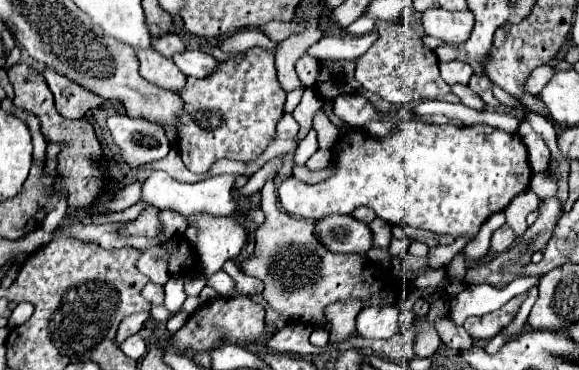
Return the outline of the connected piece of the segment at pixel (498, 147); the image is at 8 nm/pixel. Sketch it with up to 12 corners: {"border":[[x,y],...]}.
{"border":[[404,119],[336,143],[332,177],[288,177],[288,215],[364,205],[474,239],[528,189],[518,133]]}

